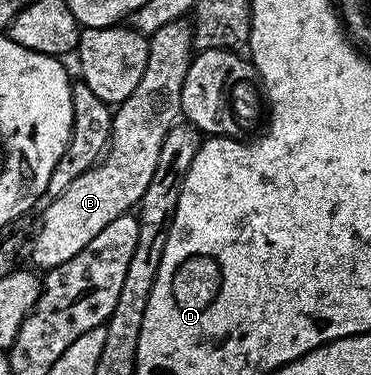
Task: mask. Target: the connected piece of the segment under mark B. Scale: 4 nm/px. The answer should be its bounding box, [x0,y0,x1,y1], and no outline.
[32,18,193,269]

